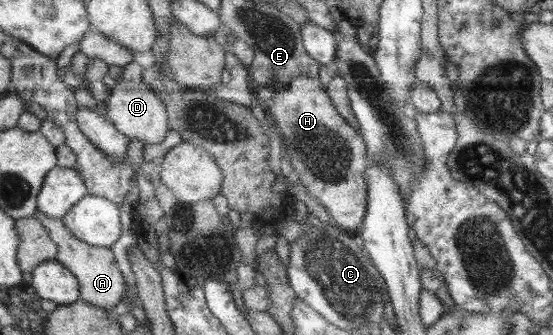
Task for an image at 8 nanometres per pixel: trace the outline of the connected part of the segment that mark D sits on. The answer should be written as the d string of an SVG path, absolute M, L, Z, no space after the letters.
M137 81L118 83L107 100L107 105L109 118L115 122L119 131L125 132L133 139L157 145L167 139L172 129L165 101L153 91L148 83Z

